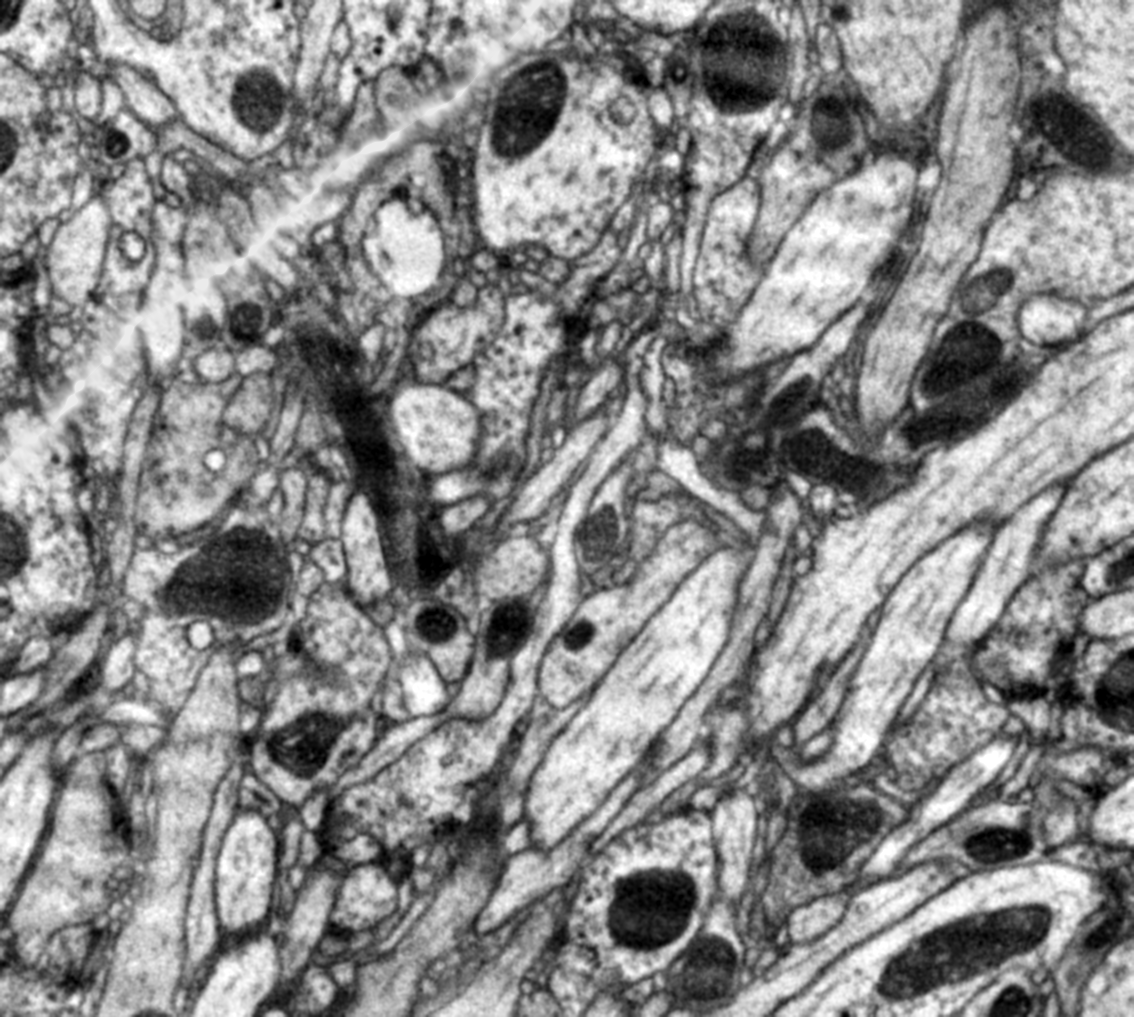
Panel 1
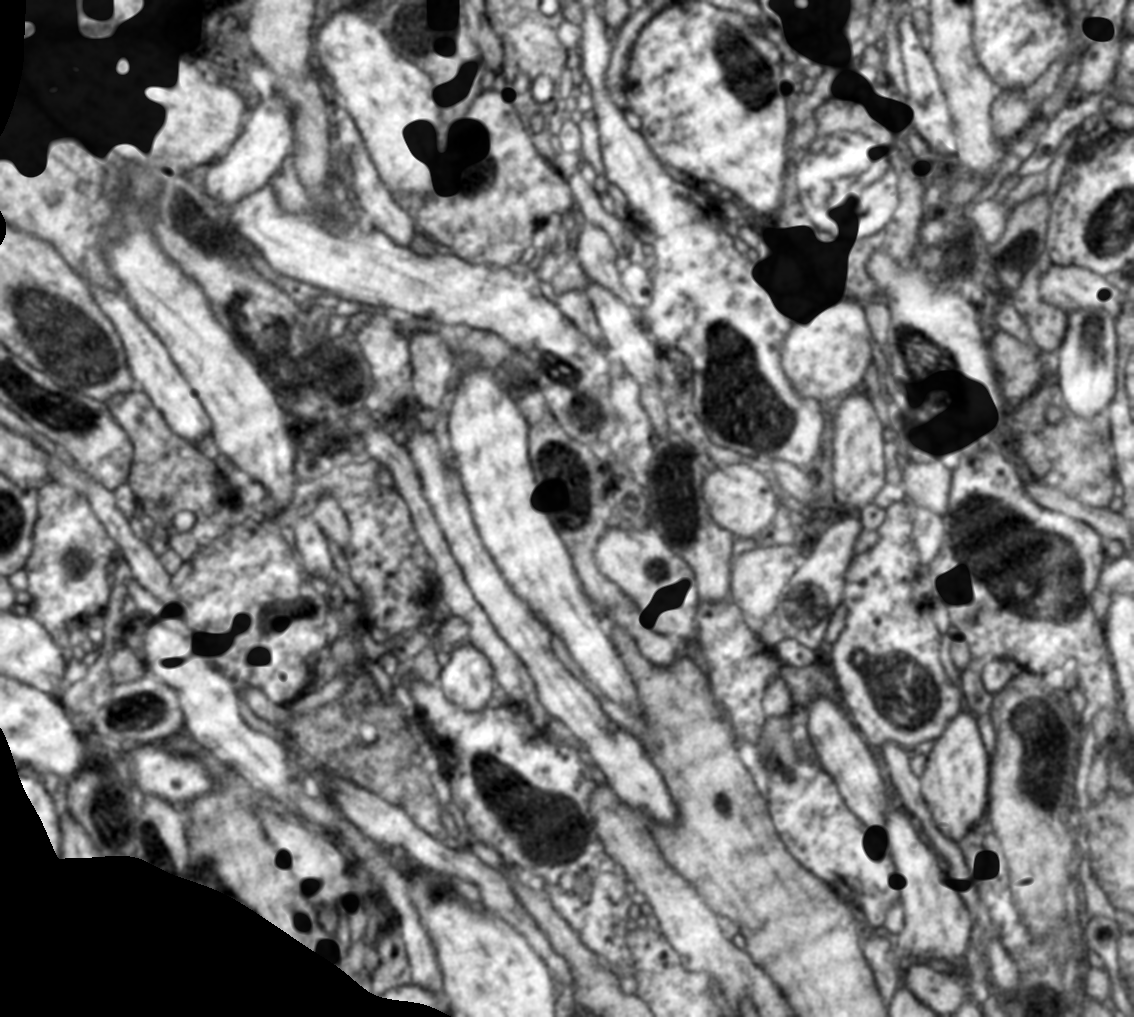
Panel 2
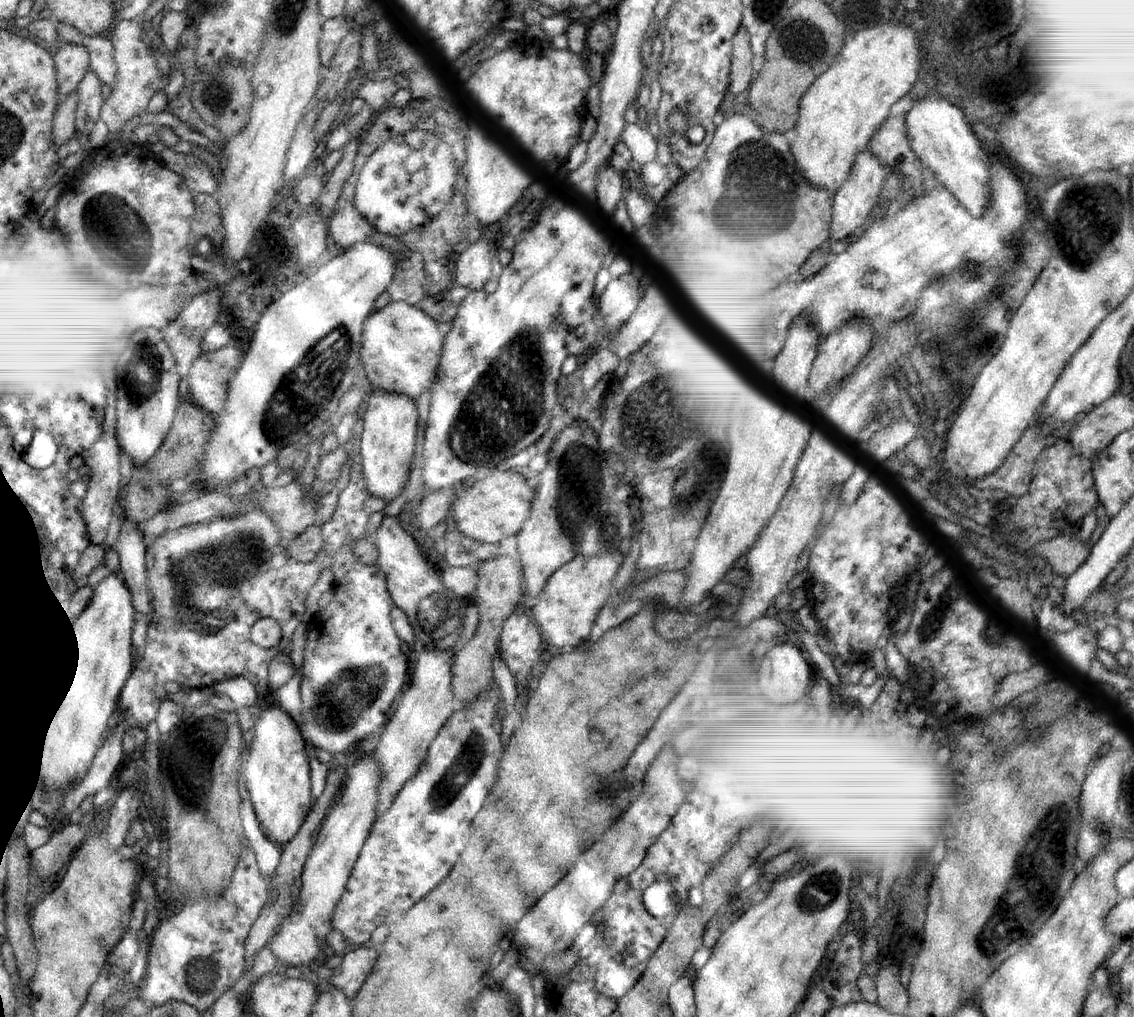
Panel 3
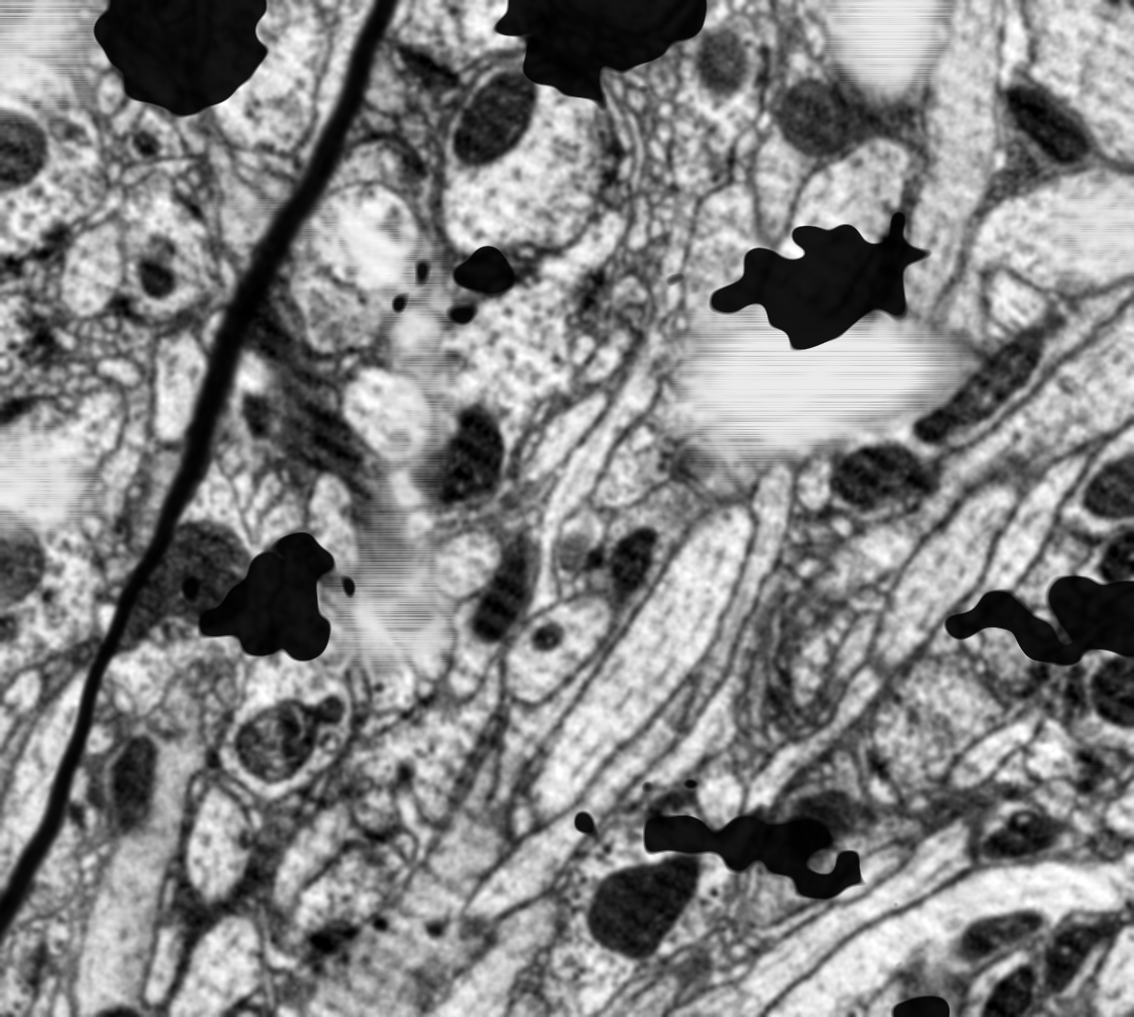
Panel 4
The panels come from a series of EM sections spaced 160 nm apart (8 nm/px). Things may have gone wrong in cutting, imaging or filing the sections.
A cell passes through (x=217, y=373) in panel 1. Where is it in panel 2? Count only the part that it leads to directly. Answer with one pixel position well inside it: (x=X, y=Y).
(x=1046, y=325)

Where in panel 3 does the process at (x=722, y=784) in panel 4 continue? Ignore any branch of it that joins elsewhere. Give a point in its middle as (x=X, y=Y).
(x=782, y=676)

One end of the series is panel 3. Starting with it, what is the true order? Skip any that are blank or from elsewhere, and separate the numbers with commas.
3, 2, 4, 1

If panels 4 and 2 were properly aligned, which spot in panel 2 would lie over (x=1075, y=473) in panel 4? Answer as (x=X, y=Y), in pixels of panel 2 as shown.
(x=142, y=355)

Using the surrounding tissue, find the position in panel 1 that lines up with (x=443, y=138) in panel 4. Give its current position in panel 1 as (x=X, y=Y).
(x=470, y=140)

